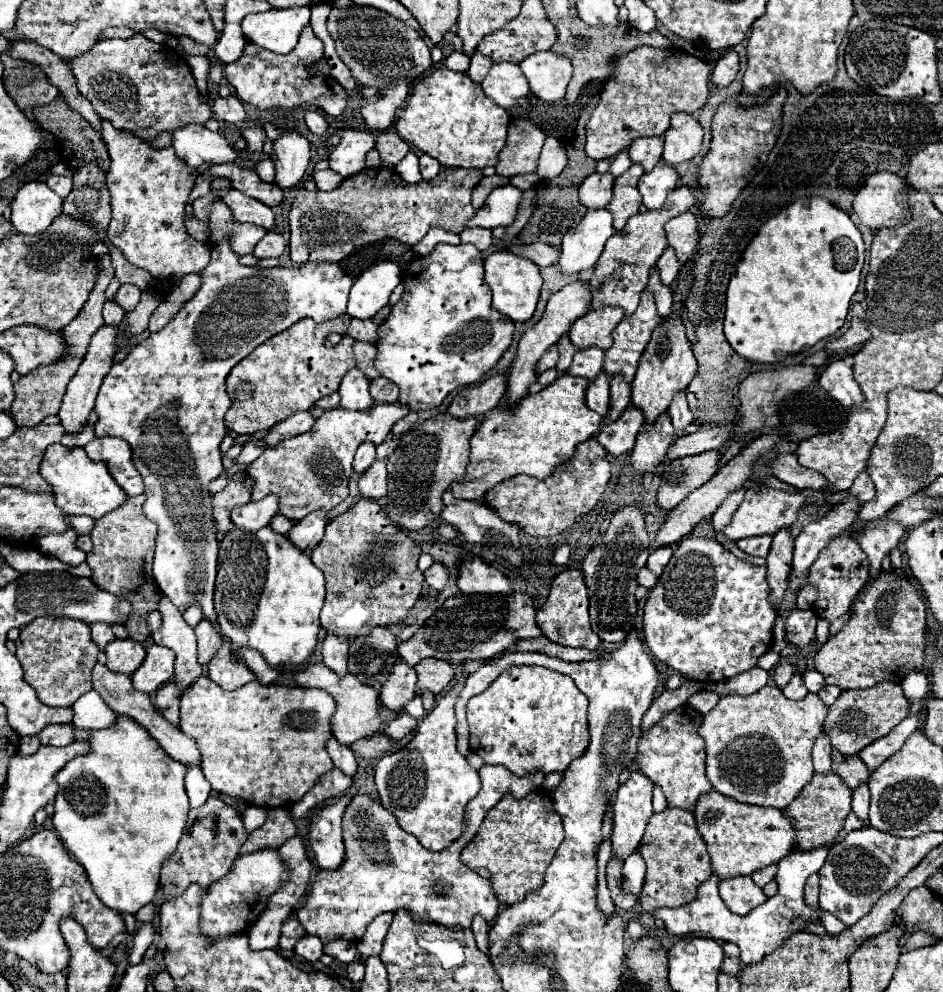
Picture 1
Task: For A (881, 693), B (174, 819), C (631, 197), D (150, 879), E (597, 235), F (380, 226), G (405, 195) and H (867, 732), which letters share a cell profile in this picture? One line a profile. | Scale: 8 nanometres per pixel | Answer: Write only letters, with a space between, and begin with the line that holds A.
A H
B D
C
E
F G

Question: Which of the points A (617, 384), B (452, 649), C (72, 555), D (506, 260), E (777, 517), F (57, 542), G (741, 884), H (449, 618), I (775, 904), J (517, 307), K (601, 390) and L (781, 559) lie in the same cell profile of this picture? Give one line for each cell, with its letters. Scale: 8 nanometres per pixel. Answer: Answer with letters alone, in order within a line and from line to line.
A
B H
C F
D J
E
G
I
K
L

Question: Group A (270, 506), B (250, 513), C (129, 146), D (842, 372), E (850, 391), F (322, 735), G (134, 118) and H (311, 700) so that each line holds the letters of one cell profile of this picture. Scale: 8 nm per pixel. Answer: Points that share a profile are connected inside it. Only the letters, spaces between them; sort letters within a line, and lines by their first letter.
A B
C
D E
F H
G

